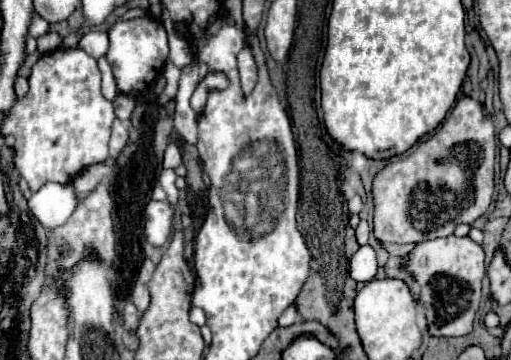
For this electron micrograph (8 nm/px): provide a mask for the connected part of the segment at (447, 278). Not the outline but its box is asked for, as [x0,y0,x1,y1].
[409,237,485,337]

